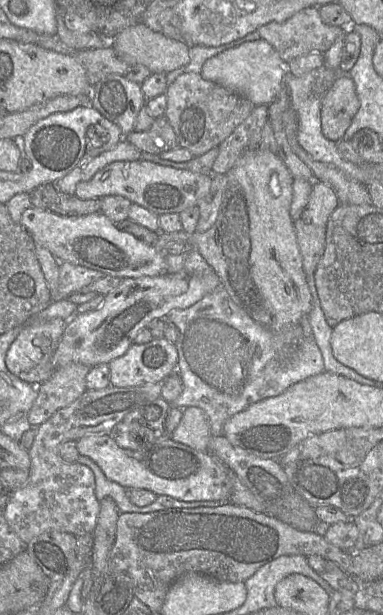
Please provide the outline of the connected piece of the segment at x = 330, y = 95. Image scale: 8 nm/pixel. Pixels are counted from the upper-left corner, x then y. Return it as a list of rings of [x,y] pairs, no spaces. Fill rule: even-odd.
[[[348,75],[337,78],[322,99],[324,136],[335,142],[342,140],[359,108],[360,100],[353,79]]]

